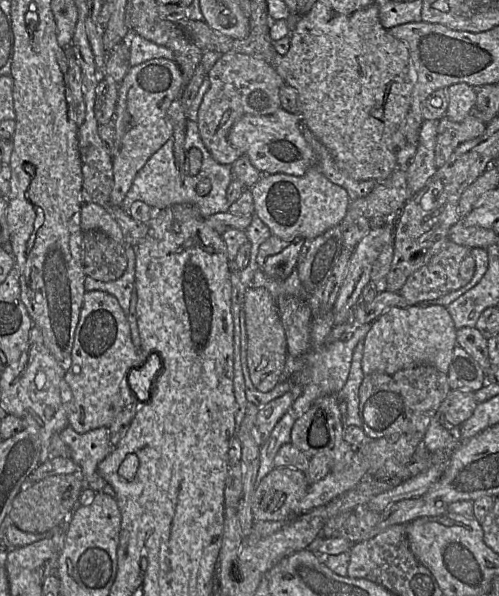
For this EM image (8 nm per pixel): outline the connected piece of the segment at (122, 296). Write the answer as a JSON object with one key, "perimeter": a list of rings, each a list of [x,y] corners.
{"perimeter":[[[125,245],[125,255],[127,266],[120,278],[114,281],[101,282],[86,276],[84,279],[84,288],[85,291],[99,290],[113,295],[127,316],[135,285],[135,248]]]}

